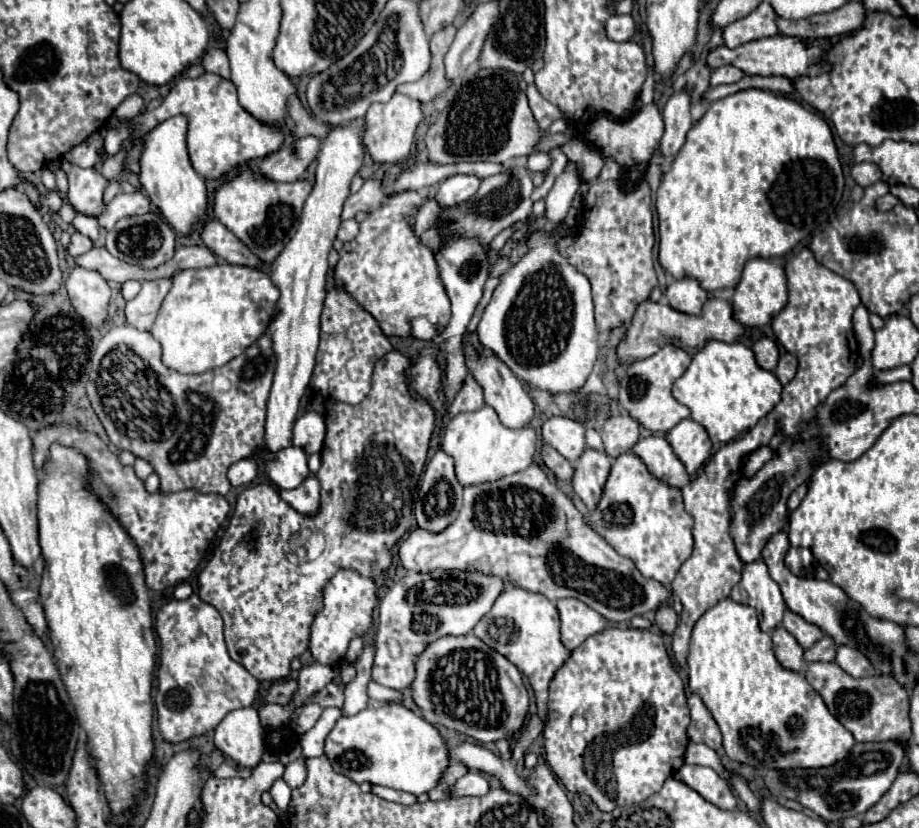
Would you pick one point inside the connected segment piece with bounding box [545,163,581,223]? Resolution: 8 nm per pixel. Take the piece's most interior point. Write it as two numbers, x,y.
557,203

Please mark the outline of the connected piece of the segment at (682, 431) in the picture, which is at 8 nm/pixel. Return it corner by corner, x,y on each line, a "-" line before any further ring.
683,419
667,433
667,441
673,447
675,455
683,461
689,475
697,475
705,461
711,457
711,439
703,425
693,419

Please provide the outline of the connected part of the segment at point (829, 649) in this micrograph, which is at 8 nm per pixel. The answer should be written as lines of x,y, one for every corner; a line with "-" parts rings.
825,635
813,647
805,649
805,655
803,657
809,663
813,663
813,661
833,661
835,659
835,651
837,651
835,641
829,635

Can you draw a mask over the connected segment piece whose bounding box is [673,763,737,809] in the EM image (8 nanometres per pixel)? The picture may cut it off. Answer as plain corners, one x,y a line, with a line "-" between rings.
685,763
673,777
679,779
681,783
689,785
691,789
695,789
705,801
717,805
719,809
737,807
737,801
735,801
733,791
729,789
729,783
723,777
719,777
711,767

